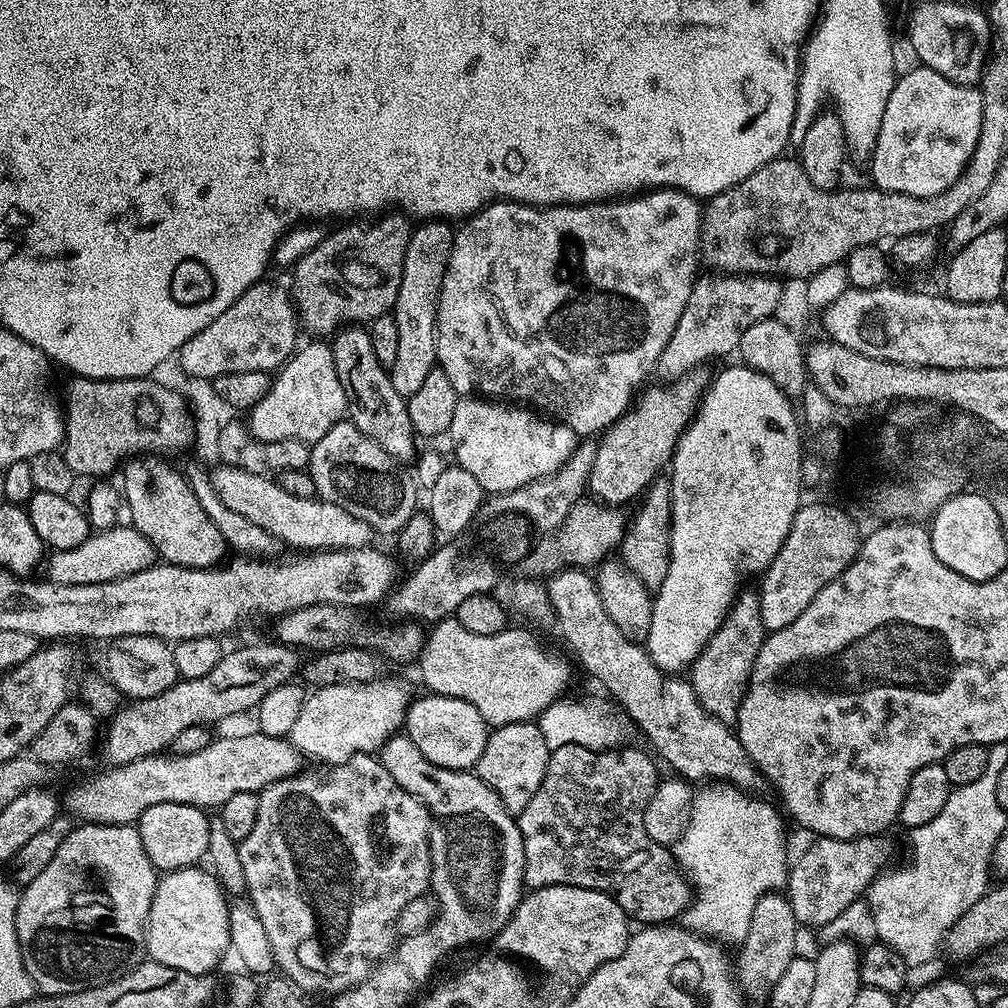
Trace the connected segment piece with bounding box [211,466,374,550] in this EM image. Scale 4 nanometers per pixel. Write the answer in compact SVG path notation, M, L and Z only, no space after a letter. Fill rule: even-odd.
M220 466L217 472L211 473L214 490L218 490L218 498L226 502L234 514L242 514L254 526L262 526L264 532L268 532L280 541L281 545L292 547L292 550L331 550L333 548L366 548L373 543L374 533L370 525L354 518L342 506L334 506L330 502L319 498L298 498L282 490L275 479L258 472L247 472L241 468L229 468Z

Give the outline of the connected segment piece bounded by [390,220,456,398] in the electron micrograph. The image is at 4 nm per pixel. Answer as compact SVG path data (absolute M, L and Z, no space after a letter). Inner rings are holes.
M426 220L417 223L406 246L406 258L402 262L402 286L398 286L396 307L391 315L398 322L398 358L390 375L394 390L406 398L422 387L422 381L436 362L436 315L442 290L442 278L446 278L446 266L450 262L452 243L456 233L447 220Z

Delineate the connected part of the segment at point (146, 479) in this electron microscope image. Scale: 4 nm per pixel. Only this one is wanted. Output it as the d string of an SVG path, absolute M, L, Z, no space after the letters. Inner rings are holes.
M145 454L129 459L123 465L122 500L126 512L132 515L131 527L151 542L161 561L183 568L217 567L229 555L228 544L218 526L206 518L206 510L202 510L198 498L194 498L187 475L181 469L179 472L171 468L164 460L167 459L156 454Z

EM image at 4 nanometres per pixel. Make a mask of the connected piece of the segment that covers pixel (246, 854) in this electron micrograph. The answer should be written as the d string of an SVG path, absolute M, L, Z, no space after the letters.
M361 754L350 758L341 764L331 766L316 766L313 772L301 770L294 776L274 782L258 793L258 818L250 834L239 841L238 858L242 860L242 874L247 899L261 919L262 927L269 938L270 950L278 965L279 971L291 983L295 984L301 993L321 992L327 998L335 998L340 993L358 986L372 974L372 969L396 947L398 933L396 923L402 910L414 898L425 895L432 882L432 859L430 858L430 842L428 841L428 825L430 817L428 809L416 796L412 796L380 765L379 759L372 754Z

